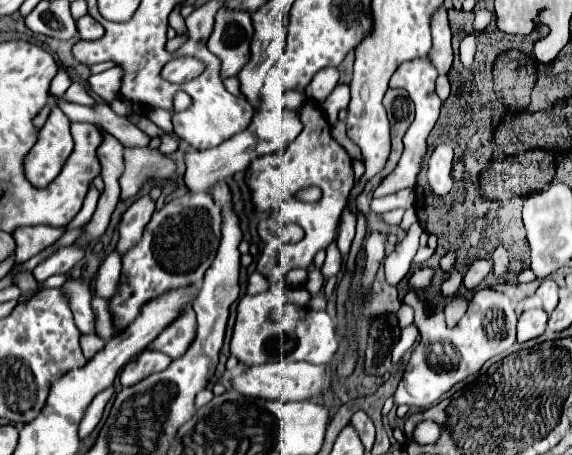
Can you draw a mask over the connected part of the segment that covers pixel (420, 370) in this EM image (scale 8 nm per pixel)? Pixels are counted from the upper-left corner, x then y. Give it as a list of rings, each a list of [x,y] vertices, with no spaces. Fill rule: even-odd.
[[[493,289],[475,291],[465,317],[453,329],[445,327],[443,313],[427,317],[423,311],[423,303],[417,299],[415,293],[407,293],[401,301],[415,309],[415,325],[421,333],[421,343],[413,351],[405,375],[395,391],[395,405],[407,403],[429,409],[455,383],[465,381],[469,375],[477,375],[485,365],[485,361],[507,351],[517,341],[515,337],[517,317],[505,293]]]

